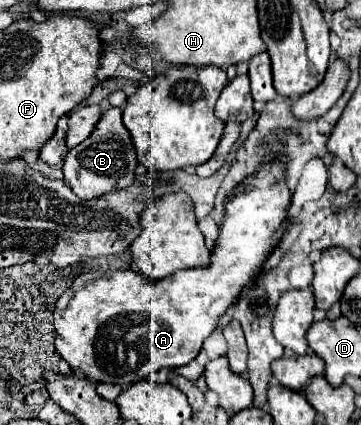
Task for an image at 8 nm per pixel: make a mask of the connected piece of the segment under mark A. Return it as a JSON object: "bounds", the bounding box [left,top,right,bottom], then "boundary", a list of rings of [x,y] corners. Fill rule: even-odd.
{"bounds":[55,157,291,387],"boundary":[[[279,157],[269,163],[261,163],[257,173],[249,175],[239,187],[239,193],[225,203],[225,215],[219,225],[219,237],[211,251],[211,261],[207,267],[191,267],[181,269],[165,279],[151,281],[145,275],[125,269],[125,271],[91,271],[79,275],[71,289],[63,293],[55,305],[55,349],[57,353],[71,365],[79,375],[89,377],[93,383],[119,383],[121,387],[129,387],[153,371],[163,367],[177,369],[193,361],[205,337],[213,333],[219,325],[219,319],[231,307],[231,303],[241,295],[247,283],[259,275],[263,269],[271,249],[273,239],[279,229],[287,225],[287,211],[291,203],[291,191],[285,183],[285,161]]]}

